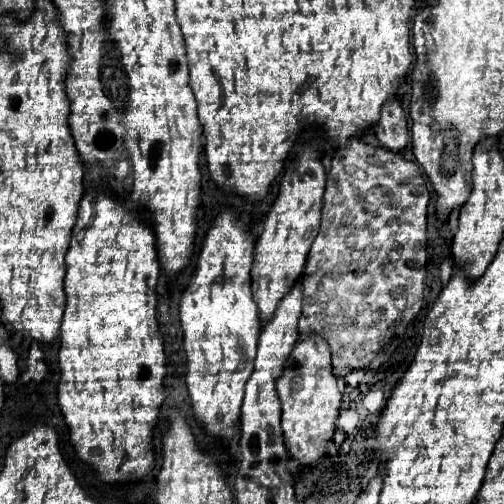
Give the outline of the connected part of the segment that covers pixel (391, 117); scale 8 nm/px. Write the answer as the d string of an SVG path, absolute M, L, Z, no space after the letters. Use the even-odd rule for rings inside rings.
M393 96L381 108L379 122L375 124L375 136L385 148L389 148L393 152L399 152L407 146L407 142L409 142L407 118L405 118L405 112L403 112L397 96Z

